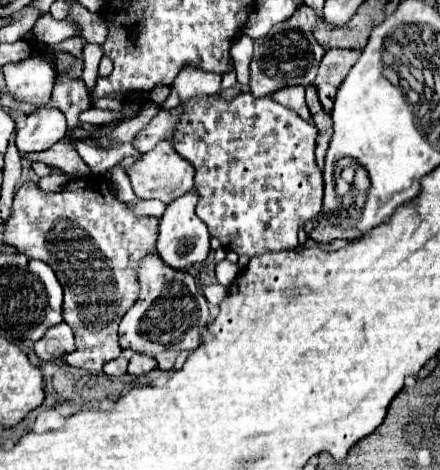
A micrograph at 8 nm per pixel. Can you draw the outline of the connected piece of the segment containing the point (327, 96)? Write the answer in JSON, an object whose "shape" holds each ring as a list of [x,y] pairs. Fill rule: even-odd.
{"shape":[[[328,49],[326,51],[318,69],[318,77],[314,81],[320,103],[334,103],[338,87],[342,85],[348,71],[358,61],[358,57],[360,57],[358,49]]]}

